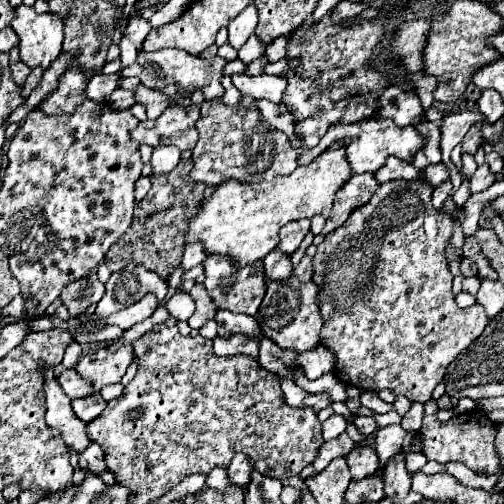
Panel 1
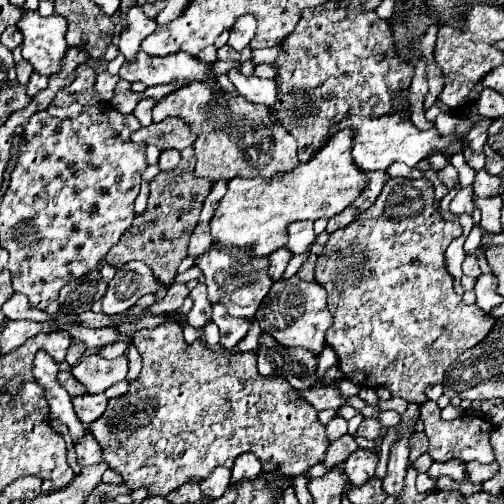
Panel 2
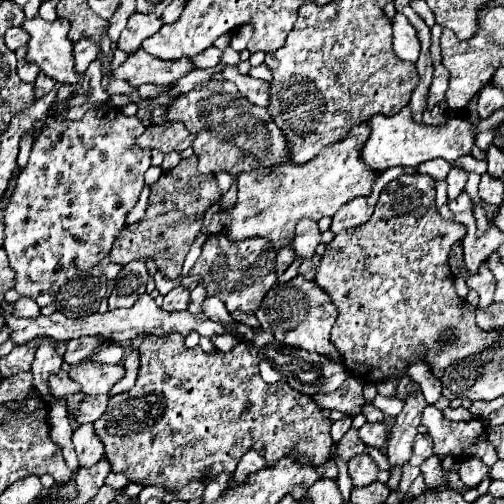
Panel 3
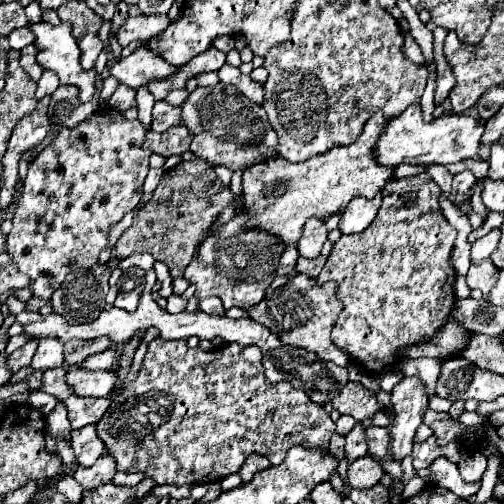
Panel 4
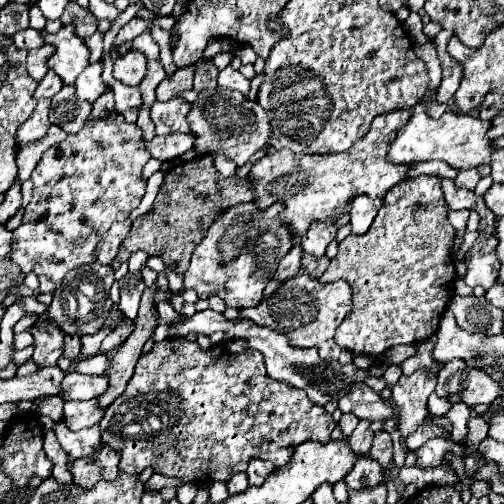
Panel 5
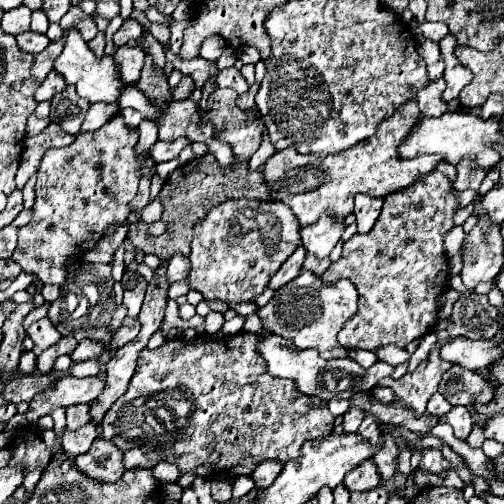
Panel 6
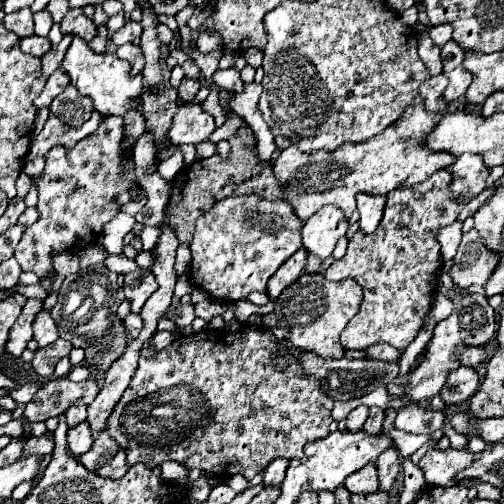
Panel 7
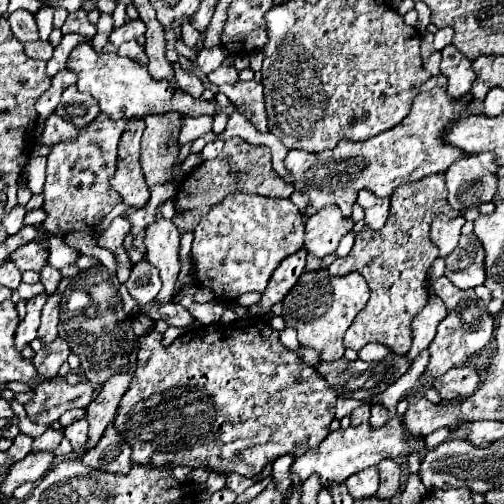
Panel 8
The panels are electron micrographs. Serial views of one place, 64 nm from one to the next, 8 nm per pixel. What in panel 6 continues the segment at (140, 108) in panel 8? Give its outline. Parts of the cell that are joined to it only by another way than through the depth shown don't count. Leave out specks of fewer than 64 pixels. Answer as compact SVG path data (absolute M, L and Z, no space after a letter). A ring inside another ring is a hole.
M76 28L68 30L64 34L64 38L66 38L66 46L64 46L64 52L60 54L60 58L54 62L54 70L60 72L68 84L76 86L78 94L82 98L88 98L90 104L96 104L96 102L118 104L120 92L128 86L134 86L134 84L124 84L120 80L116 60L112 56L94 56L94 52L88 48L88 44L80 36L80 32L76 32Z

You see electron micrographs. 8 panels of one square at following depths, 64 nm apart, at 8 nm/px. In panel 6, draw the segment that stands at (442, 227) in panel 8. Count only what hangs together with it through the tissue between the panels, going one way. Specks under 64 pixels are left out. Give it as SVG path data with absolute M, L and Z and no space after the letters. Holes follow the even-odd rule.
M454 226L450 232L446 232L444 234L444 254L448 258L452 258L454 254L458 254L460 246L462 246L462 240L464 240L462 226Z

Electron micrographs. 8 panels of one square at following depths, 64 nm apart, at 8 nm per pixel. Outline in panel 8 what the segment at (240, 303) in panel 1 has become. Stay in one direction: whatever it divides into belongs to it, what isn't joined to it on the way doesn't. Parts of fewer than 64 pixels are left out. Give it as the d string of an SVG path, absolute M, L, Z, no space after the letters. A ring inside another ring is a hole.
M232 192L222 202L212 206L210 212L200 220L200 224L194 230L192 260L196 268L196 278L198 278L198 270L206 270L206 278L202 280L202 286L210 288L216 294L216 298L234 300L246 292L264 292L276 266L286 256L298 252L304 246L304 224L306 218L288 198L264 198L260 194Z

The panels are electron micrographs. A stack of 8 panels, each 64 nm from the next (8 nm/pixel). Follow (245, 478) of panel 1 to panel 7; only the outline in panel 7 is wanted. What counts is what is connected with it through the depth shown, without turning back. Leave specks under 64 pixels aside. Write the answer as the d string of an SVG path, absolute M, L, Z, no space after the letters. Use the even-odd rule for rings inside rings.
M274 460L268 464L264 470L264 484L266 486L276 486L280 480L284 480L284 468L288 468L288 460Z

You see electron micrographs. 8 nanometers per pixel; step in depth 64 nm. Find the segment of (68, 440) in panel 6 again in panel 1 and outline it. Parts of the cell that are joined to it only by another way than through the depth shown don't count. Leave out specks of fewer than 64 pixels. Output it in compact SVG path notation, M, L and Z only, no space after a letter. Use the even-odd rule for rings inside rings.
M90 442L88 448L78 454L78 462L80 462L80 468L84 468L84 470L88 470L88 472L94 472L94 474L98 474L98 472L102 472L102 470L106 468L104 452L102 452L102 448L100 448L98 444L94 444L94 442Z

